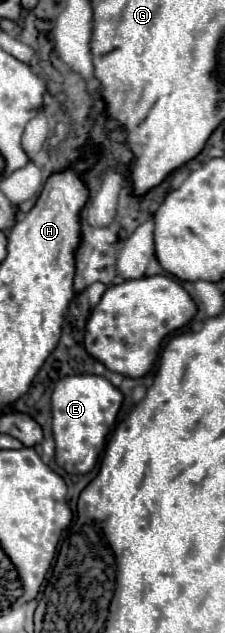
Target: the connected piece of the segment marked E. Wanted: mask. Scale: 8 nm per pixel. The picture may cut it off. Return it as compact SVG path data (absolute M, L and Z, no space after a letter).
M73 375L57 383L53 391L53 435L55 435L55 461L67 473L89 473L99 453L105 449L107 435L115 425L117 413L123 403L123 393L99 375Z

